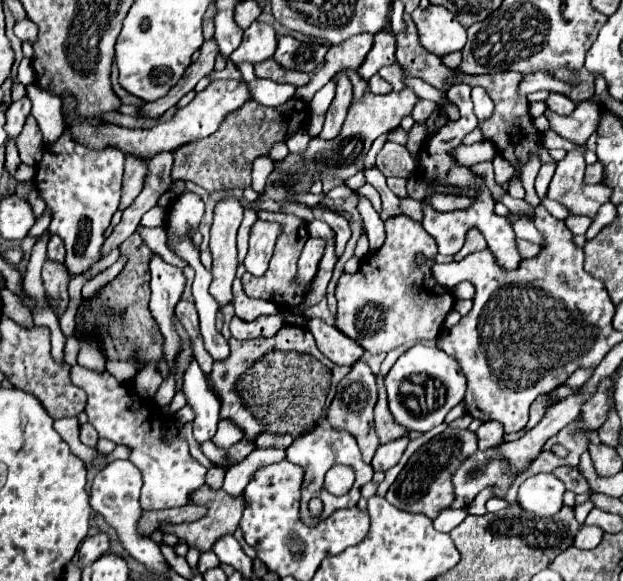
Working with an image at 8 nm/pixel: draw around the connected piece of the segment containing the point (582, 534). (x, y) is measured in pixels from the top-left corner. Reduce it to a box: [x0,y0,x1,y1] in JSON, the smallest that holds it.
[574,526,604,550]

